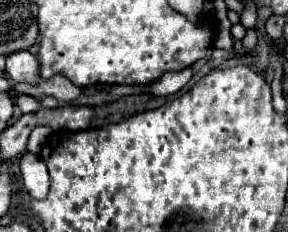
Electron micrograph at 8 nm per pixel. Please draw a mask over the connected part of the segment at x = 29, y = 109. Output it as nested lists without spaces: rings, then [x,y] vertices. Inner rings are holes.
[[[19,95],[16,98],[16,105],[23,113],[35,113],[41,109],[41,103],[30,95]]]

